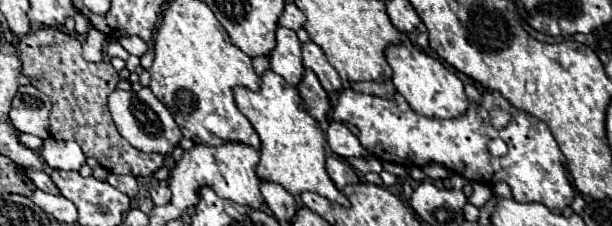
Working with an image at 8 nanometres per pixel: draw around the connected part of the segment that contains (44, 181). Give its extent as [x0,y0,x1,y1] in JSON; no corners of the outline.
[27,167,59,195]

